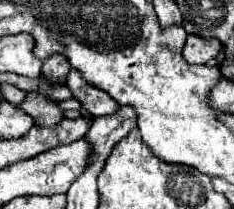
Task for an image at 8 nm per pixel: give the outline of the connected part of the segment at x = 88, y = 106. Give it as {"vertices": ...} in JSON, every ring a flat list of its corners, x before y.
{"vertices":[[73,69,69,71,67,87,71,89,73,97,83,103,83,109,87,113,91,113,93,117,111,115,119,107,119,103,113,101,109,95,105,95,105,91,93,87,89,83,85,83,85,79,81,79,81,71,73,71]]}

